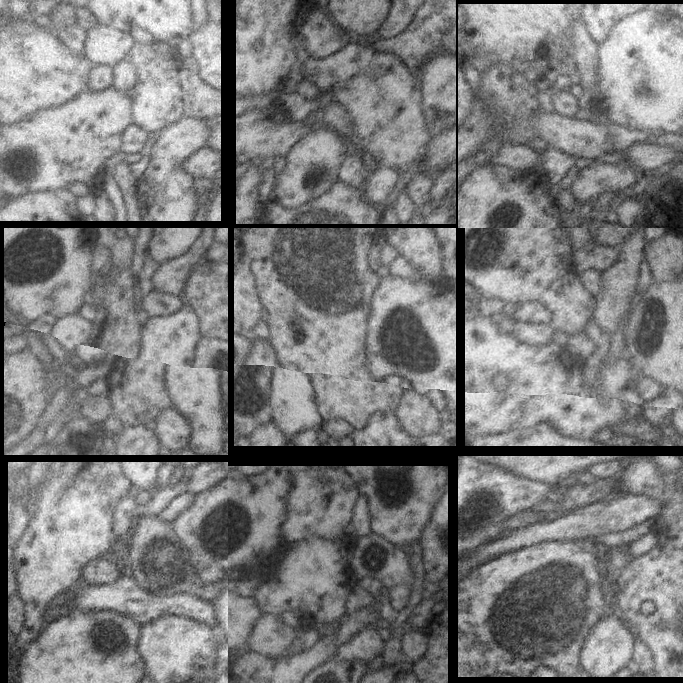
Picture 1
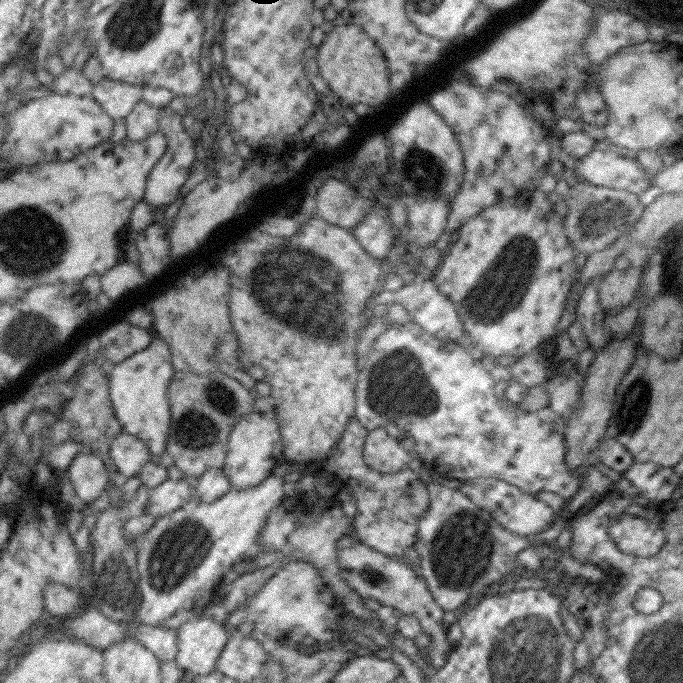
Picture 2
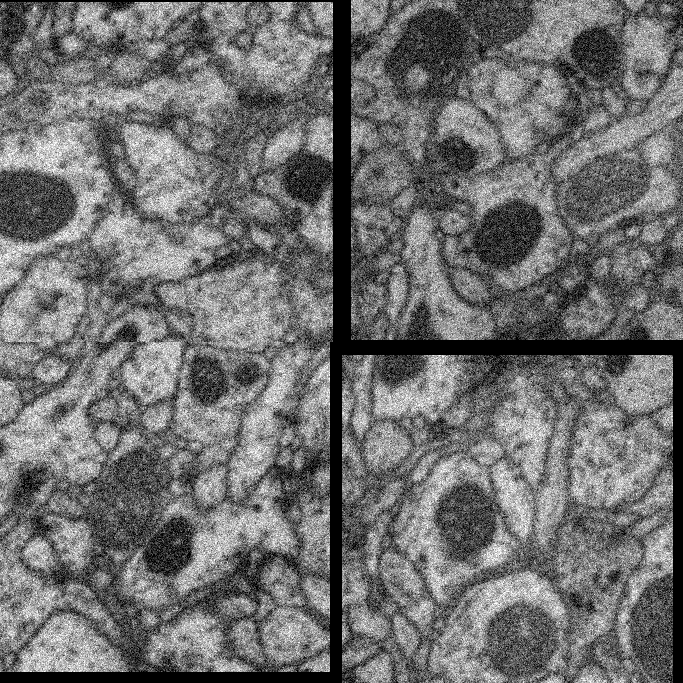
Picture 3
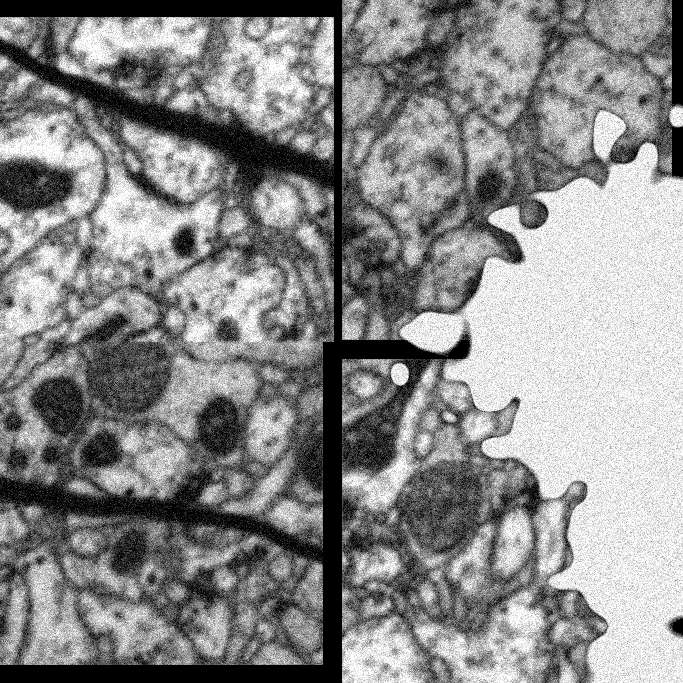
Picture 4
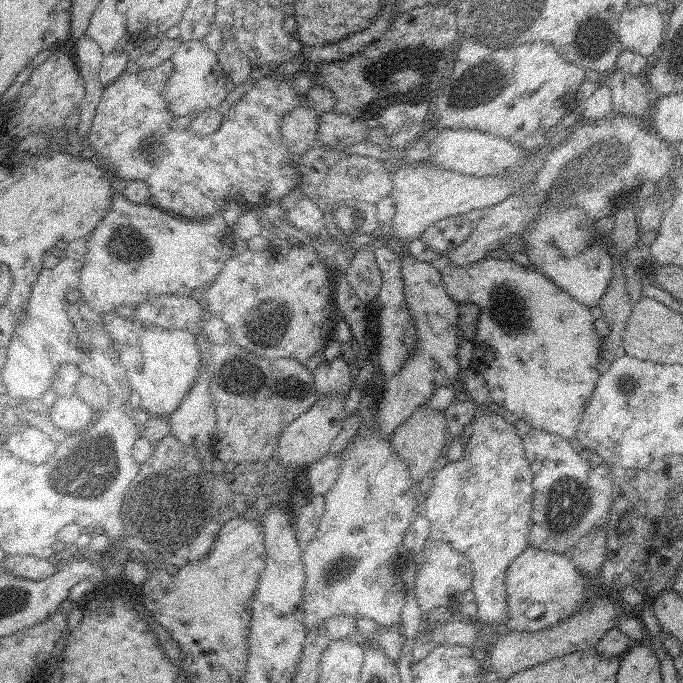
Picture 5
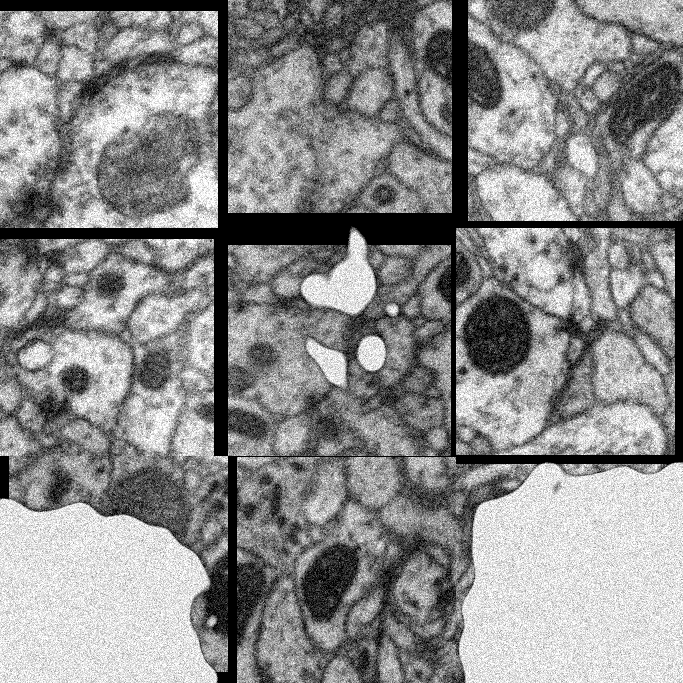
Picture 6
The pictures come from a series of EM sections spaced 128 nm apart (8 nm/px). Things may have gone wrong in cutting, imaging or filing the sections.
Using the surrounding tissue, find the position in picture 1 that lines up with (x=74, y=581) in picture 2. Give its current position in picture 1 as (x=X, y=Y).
(x=110, y=552)

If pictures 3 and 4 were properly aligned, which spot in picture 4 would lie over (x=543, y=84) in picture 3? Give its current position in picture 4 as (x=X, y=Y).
(x=160, y=451)

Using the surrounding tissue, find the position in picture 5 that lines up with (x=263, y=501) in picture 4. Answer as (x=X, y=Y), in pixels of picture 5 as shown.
(x=642, y=95)

